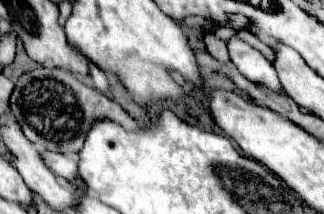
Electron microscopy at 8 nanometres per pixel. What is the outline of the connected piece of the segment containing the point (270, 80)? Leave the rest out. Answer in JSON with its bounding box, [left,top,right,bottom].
[227,36,285,92]

